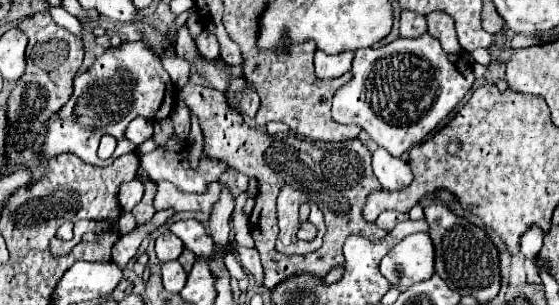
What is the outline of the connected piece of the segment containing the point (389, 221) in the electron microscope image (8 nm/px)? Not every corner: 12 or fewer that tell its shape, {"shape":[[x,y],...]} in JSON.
{"shape":[[385,210],[377,218],[377,226],[391,232],[409,214]]}

